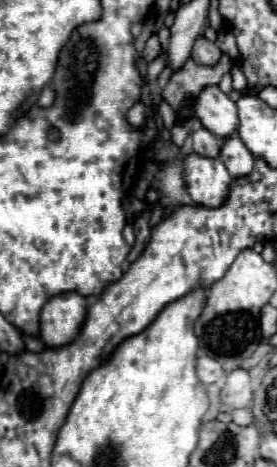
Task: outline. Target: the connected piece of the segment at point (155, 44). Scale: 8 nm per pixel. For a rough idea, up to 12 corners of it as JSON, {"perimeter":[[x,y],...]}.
{"perimeter":[[152,34],[142,56],[152,62],[160,54],[158,36]]}

